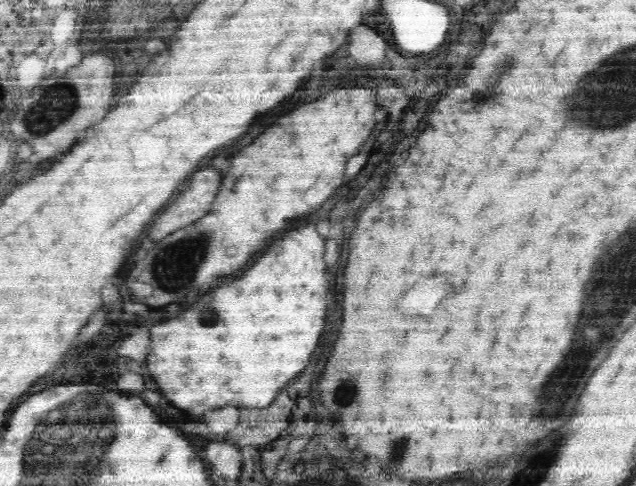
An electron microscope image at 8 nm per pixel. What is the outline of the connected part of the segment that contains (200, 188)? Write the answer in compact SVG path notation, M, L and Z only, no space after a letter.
M211 166L201 168L187 184L189 186L185 190L177 190L181 194L171 200L171 206L153 222L150 234L153 240L161 240L181 226L187 226L205 216L219 192L221 172Z

